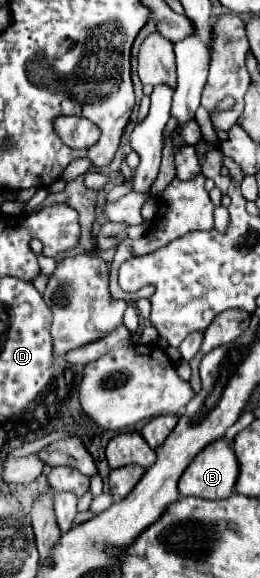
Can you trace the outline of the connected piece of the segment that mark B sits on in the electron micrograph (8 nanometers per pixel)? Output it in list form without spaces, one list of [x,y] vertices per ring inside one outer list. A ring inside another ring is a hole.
[[[215,440],[187,466],[187,472],[183,472],[179,480],[179,492],[181,496],[199,496],[209,500],[229,498],[237,474],[239,466],[233,450],[223,440]]]

